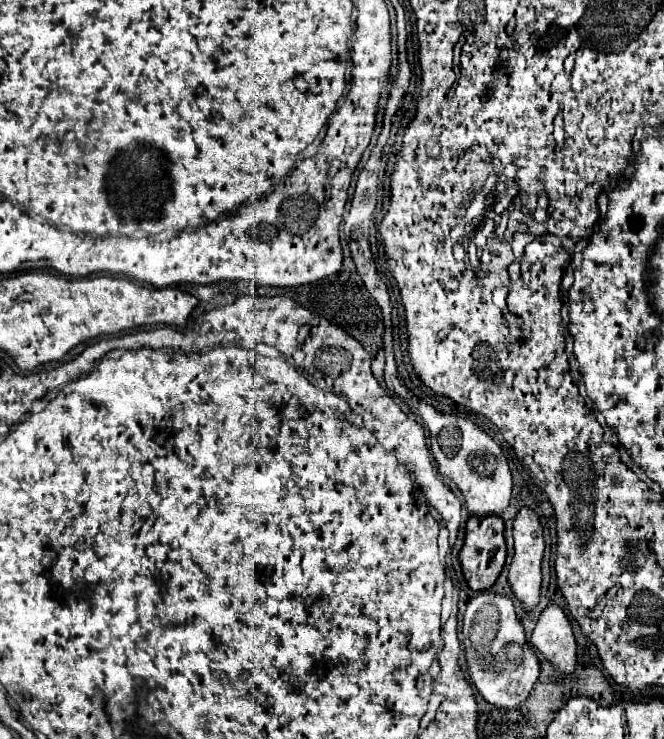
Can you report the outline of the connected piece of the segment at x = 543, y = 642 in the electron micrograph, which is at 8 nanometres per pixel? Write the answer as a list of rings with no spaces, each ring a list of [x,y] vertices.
[[[551,604],[543,610],[531,634],[531,644],[557,672],[571,674],[575,670],[575,638],[569,620],[559,606]]]

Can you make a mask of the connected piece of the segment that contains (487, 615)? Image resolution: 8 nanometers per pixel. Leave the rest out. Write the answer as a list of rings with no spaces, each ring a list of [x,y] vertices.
[[[479,592],[467,604],[463,616],[463,650],[469,668],[469,680],[483,696],[483,700],[499,710],[513,710],[527,700],[539,676],[539,662],[535,652],[525,642],[525,632],[517,620],[515,606],[507,596],[493,592]]]

